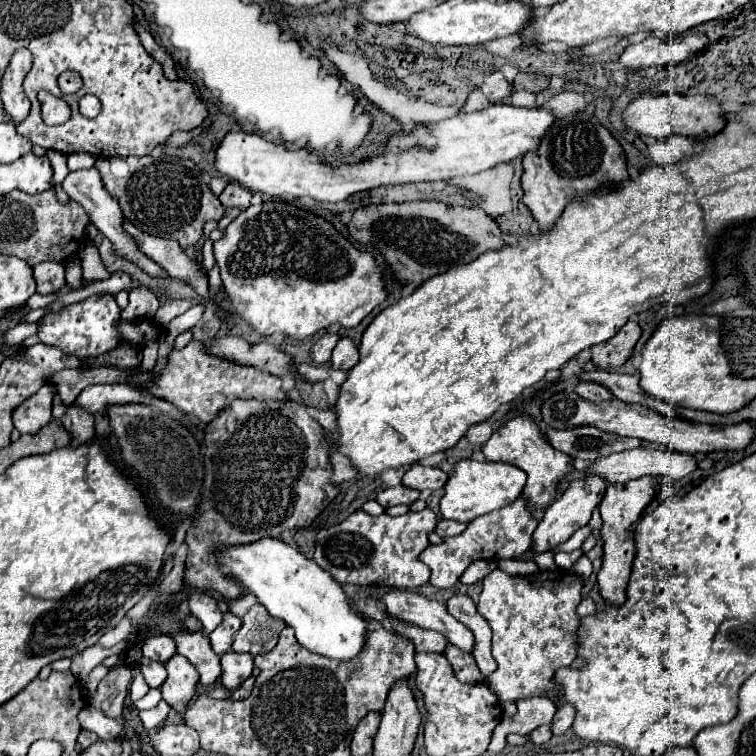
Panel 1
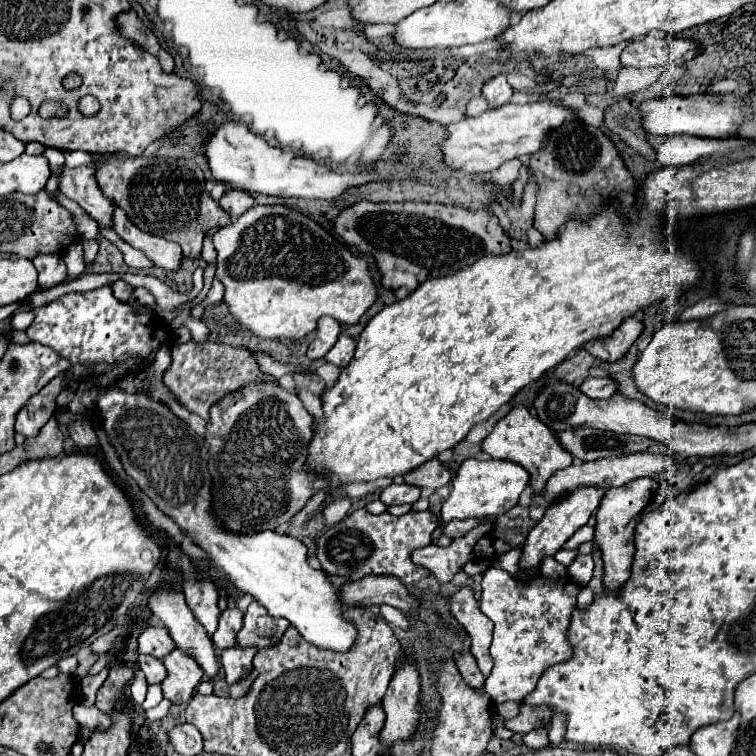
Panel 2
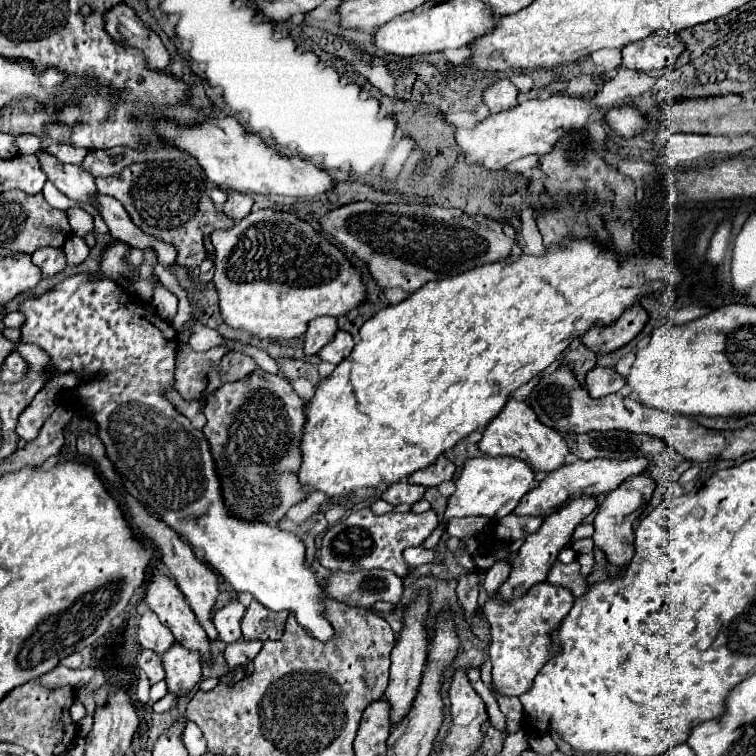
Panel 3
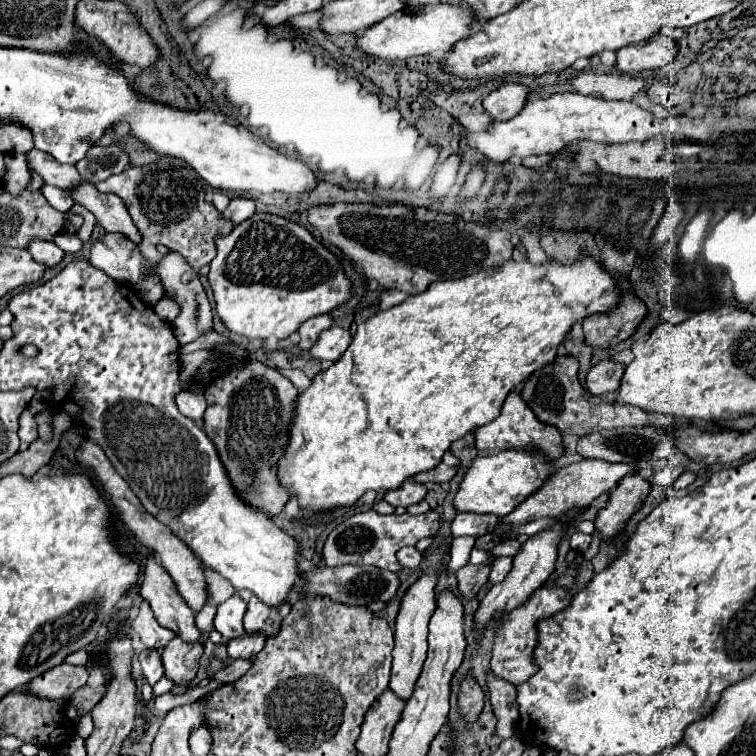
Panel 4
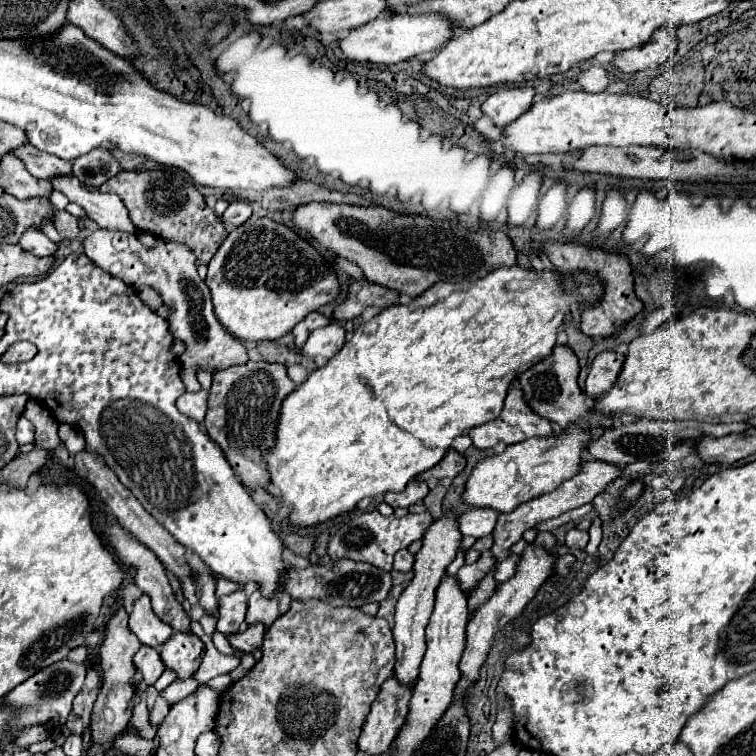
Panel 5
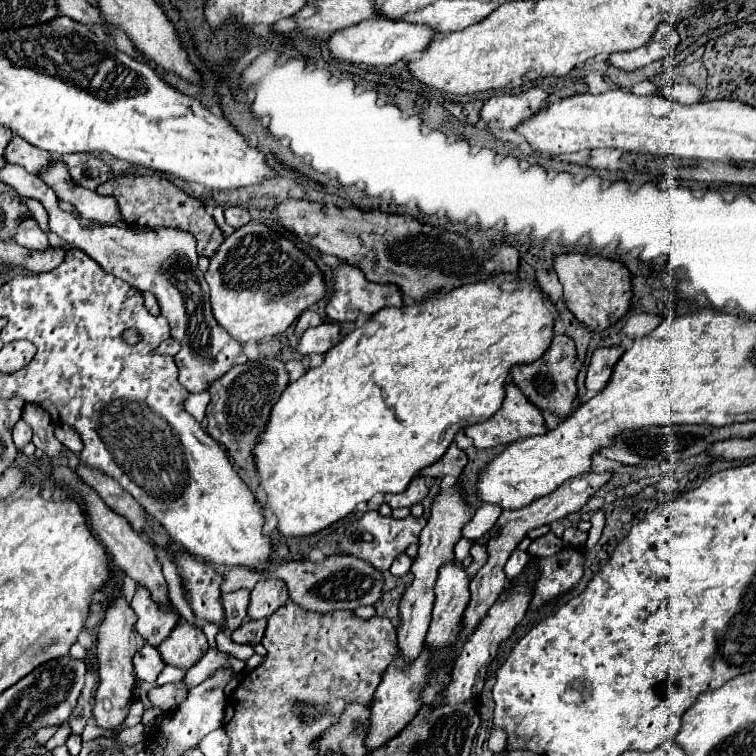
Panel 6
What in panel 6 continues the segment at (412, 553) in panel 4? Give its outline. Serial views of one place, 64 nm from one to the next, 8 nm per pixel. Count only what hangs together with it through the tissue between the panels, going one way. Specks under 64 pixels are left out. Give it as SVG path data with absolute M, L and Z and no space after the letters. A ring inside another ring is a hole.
M400 554L400 556L392 562L390 574L392 574L392 576L406 576L408 570L410 570L410 564L412 564L412 560L410 560L406 554Z

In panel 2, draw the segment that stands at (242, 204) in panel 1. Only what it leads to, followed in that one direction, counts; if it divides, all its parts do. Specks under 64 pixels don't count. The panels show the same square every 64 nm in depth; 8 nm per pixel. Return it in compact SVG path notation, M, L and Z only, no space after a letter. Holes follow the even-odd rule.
M226 190L226 194L220 198L220 206L224 212L228 212L232 218L242 216L246 210L250 210L254 204L254 198L248 192L242 190Z

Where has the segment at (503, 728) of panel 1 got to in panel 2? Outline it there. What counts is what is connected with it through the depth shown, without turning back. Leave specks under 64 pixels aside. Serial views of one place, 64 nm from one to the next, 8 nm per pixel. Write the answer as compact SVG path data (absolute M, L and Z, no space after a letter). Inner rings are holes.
M522 704L520 708L520 714L518 718L514 720L506 720L506 728L510 728L512 732L522 732L522 734L528 734L530 730L542 726L542 724L548 724L550 722L550 710L548 708L530 708L526 704Z

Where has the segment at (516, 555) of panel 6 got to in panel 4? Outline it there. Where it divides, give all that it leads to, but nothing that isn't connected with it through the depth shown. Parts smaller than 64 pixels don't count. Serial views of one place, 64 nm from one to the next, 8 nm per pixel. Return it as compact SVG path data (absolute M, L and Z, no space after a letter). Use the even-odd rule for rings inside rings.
M506 556L506 558L496 558L494 564L492 564L492 572L490 572L490 584L496 584L496 582L502 582L508 572L512 570L512 558Z

